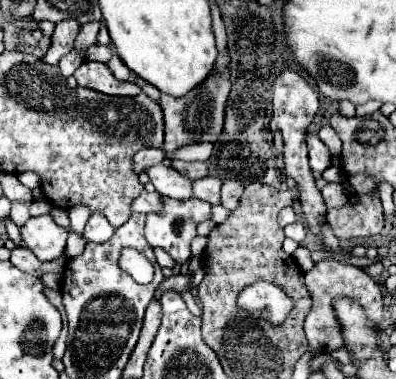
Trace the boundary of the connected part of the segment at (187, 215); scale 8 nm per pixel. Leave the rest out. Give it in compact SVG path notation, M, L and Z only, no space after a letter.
M164 199L164 207L162 213L148 213L146 219L146 229L144 229L144 237L152 247L160 247L164 249L174 263L184 265L192 259L192 251L190 251L190 243L192 239L198 235L196 227L202 221L208 221L212 217L212 207L206 201L200 199L188 199L188 201L176 201L176 199Z

